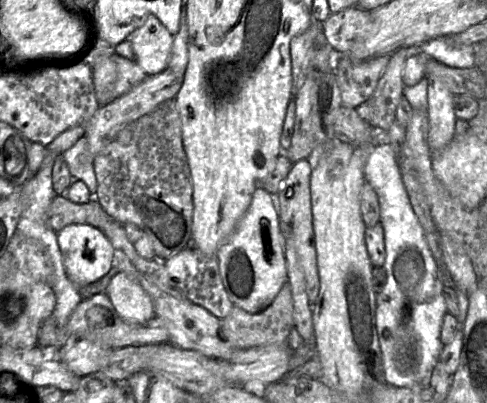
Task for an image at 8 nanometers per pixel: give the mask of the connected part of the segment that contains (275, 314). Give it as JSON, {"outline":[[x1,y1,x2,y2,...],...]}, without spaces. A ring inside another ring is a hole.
{"outline":[[285,283,272,303,261,312,248,313,238,306,233,306,229,315,219,320,220,334,234,348,250,349,271,344,287,344,290,331,294,328,291,287]]}

